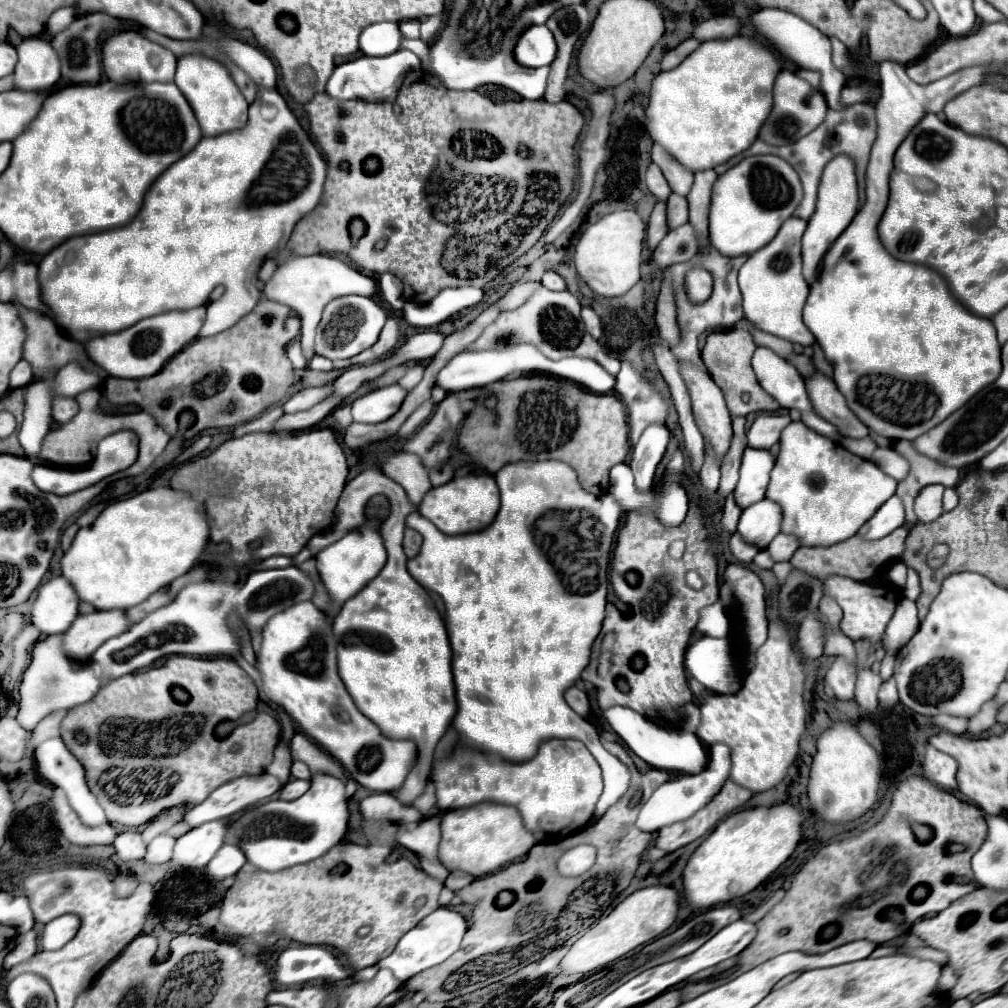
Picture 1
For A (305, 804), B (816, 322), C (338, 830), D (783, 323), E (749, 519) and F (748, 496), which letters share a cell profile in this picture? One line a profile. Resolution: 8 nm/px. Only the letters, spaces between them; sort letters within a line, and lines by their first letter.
A C
B
D
E
F

